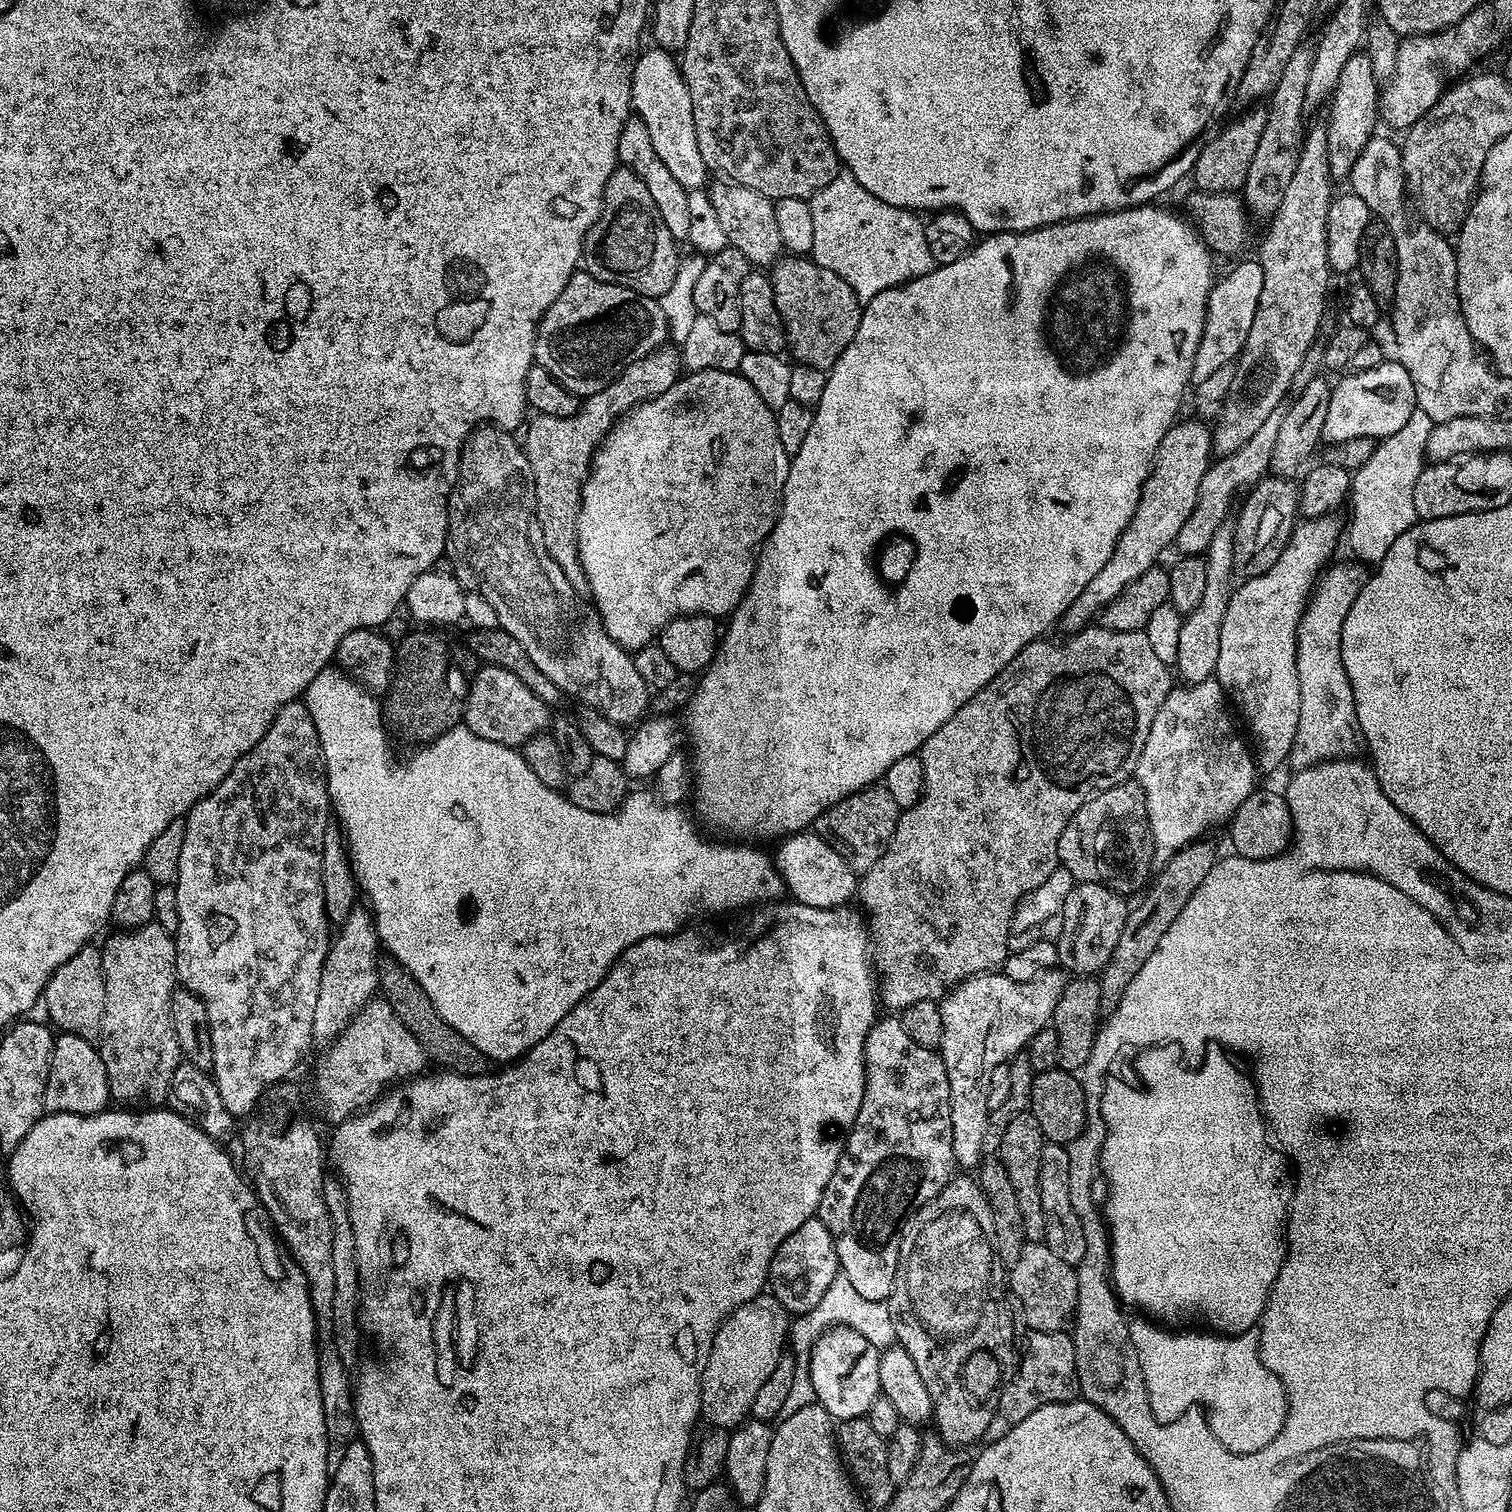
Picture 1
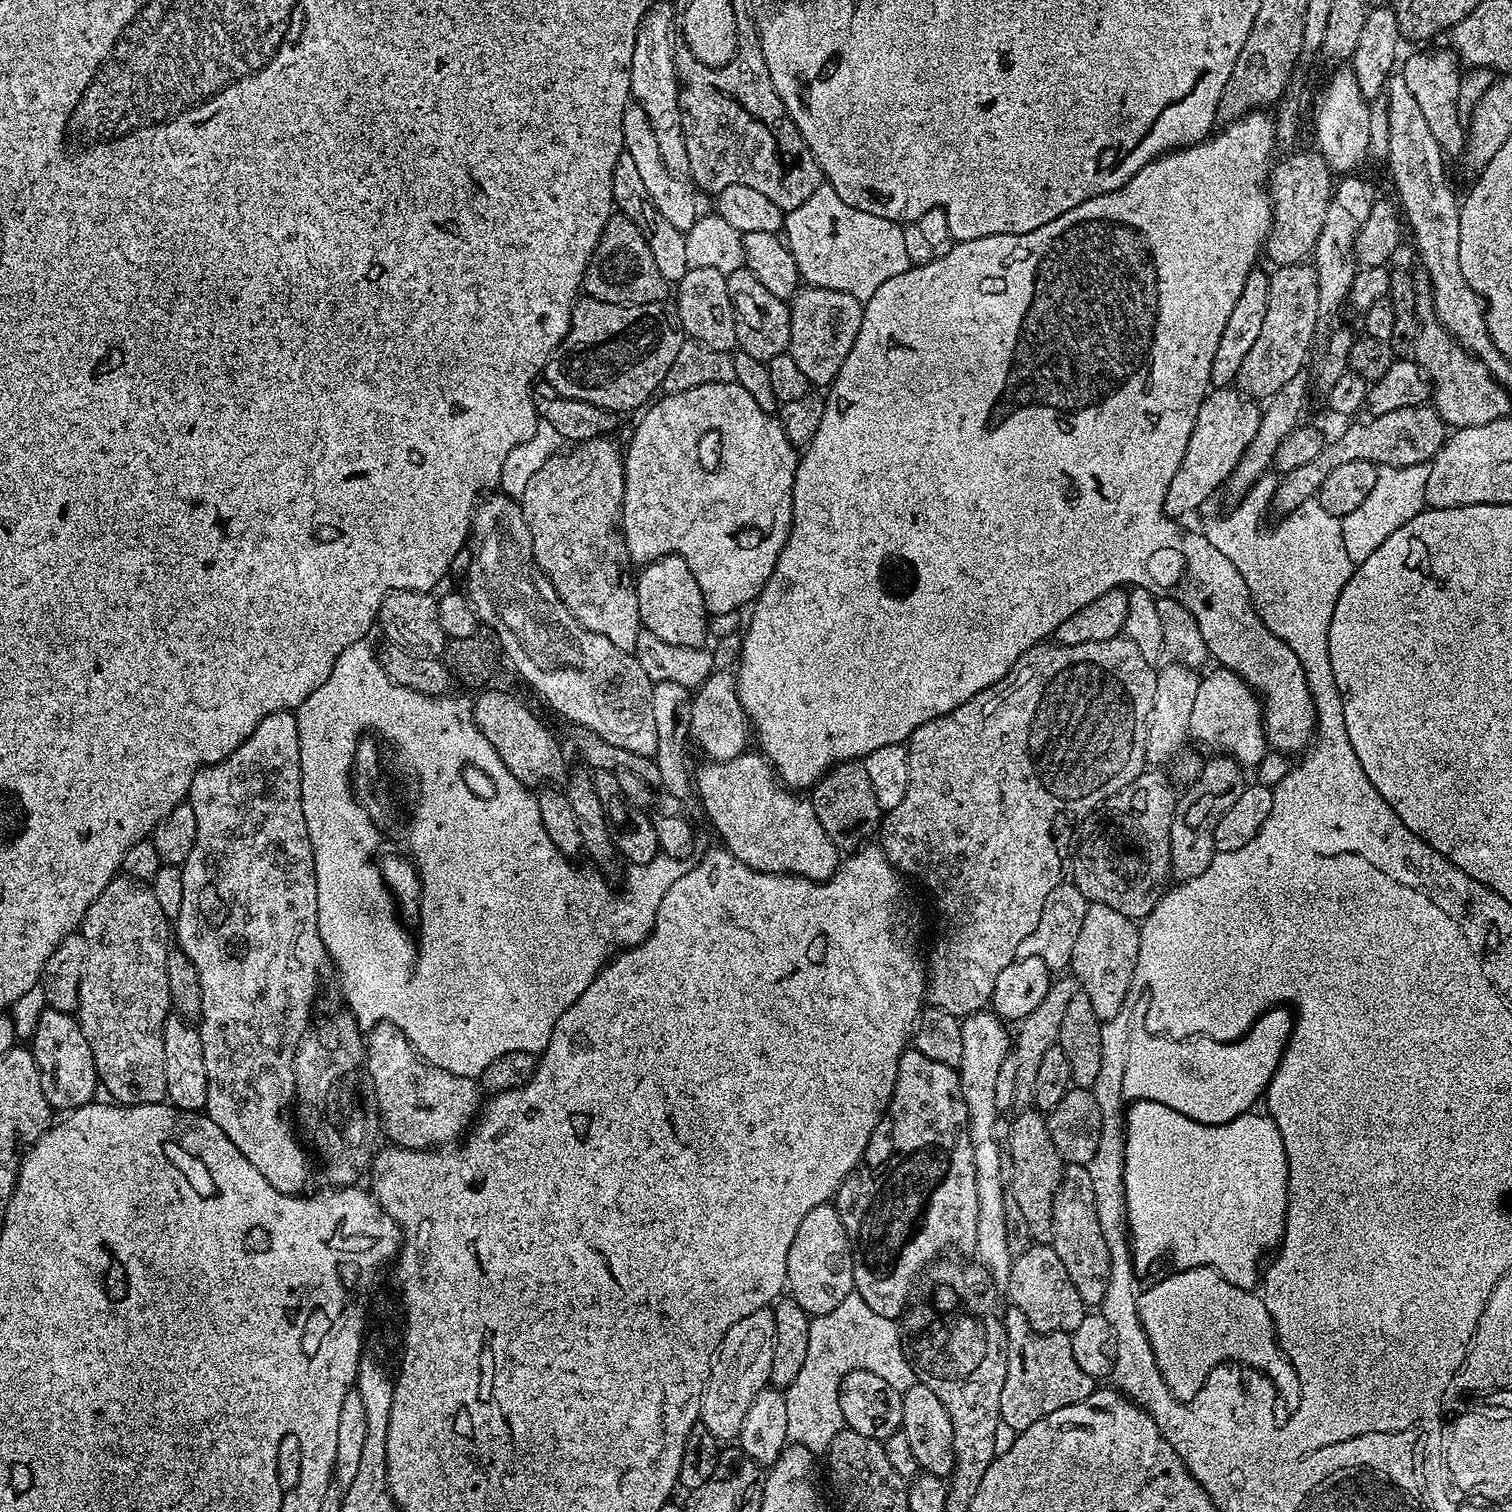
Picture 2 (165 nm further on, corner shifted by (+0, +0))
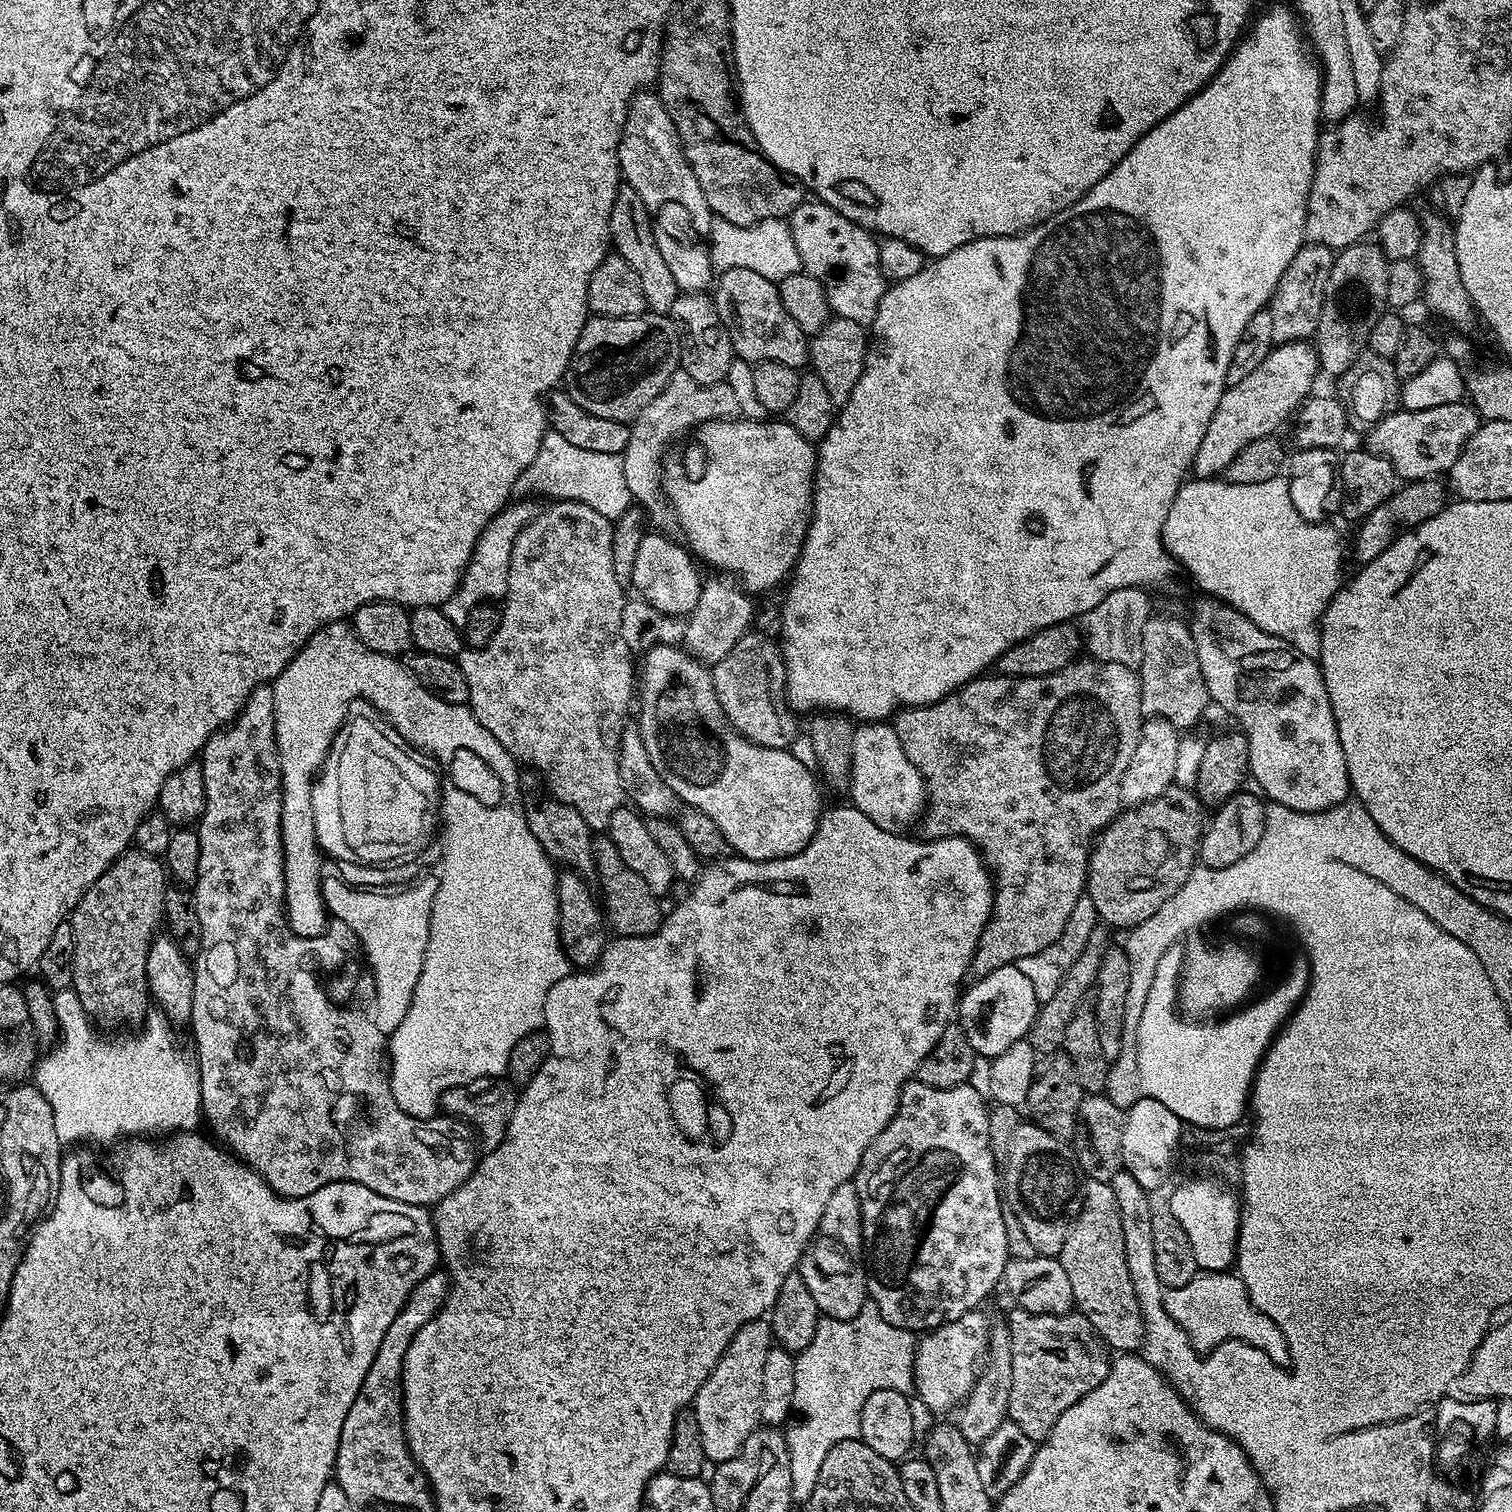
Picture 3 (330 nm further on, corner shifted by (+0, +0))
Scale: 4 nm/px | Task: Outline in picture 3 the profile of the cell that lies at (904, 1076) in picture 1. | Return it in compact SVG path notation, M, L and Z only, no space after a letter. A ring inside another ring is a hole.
M915 1078L909 1080L906 1087L900 1095L900 1105L894 1114L892 1121L886 1126L886 1130L882 1130L882 1134L878 1134L878 1138L874 1138L874 1142L870 1142L870 1146L866 1150L866 1154L862 1154L862 1162L857 1170L854 1183L856 1185L856 1193L858 1194L858 1202L860 1203L860 1213L862 1214L862 1234L864 1235L864 1254L866 1257L866 1275L868 1278L868 1296L871 1303L878 1306L878 1310L882 1314L882 1318L886 1318L886 1322L890 1322L899 1328L906 1328L909 1332L923 1334L933 1328L940 1328L944 1324L954 1322L958 1318L962 1318L962 1314L967 1312L975 1312L981 1307L980 1303L995 1290L1004 1279L1004 1267L1008 1265L1010 1259L1008 1255L1008 1247L1006 1246L1006 1222L1002 1222L1002 1214L1005 1212L1005 1205L1002 1203L1002 1180L998 1175L998 1152L990 1146L990 1118L988 1117L989 1105L986 1103L985 1097L978 1094L978 1090L974 1090L971 1084L959 1084L953 1088L939 1088L938 1086L926 1086L926 1082Z

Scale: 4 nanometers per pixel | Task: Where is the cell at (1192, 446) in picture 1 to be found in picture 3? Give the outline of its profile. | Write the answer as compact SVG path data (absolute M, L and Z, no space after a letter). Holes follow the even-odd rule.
M1292 340L1288 344L1276 344L1272 352L1262 358L1258 370L1246 374L1242 382L1225 387L1218 410L1214 410L1210 426L1206 426L1202 446L1198 446L1198 454L1194 454L1191 471L1200 478L1219 477L1226 466L1234 462L1234 454L1238 454L1242 446L1263 436L1273 435L1276 427L1299 409L1313 391L1312 383L1316 376L1316 349L1311 343Z

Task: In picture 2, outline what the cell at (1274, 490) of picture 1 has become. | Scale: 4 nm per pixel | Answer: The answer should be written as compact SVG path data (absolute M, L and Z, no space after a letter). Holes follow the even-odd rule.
M1427 403L1420 404L1417 408L1403 408L1402 410L1390 410L1390 414L1382 414L1381 416L1372 416L1371 418L1367 418L1368 420L1360 420L1357 419L1355 422L1357 424L1352 424L1349 426L1345 432L1340 432L1336 437L1329 439L1327 443L1324 445L1324 449L1320 451L1318 454L1318 458L1314 458L1311 462L1305 462L1302 466L1298 466L1298 470L1290 470L1289 472L1283 473L1279 477L1276 493L1272 496L1272 504L1275 507L1280 507L1284 509L1280 510L1291 510L1297 508L1302 504L1302 502L1306 502L1307 500L1313 499L1319 493L1320 487L1322 486L1322 482L1326 482L1326 474L1330 474L1334 471L1338 466L1343 466L1345 462L1358 462L1359 460L1365 460L1366 462L1370 462L1371 464L1375 464L1377 466L1388 465L1390 467L1406 467L1406 466L1414 466L1415 464L1427 464L1433 460L1434 457L1440 452L1440 447L1443 446L1444 441L1446 439L1446 425L1442 417L1436 413L1435 407L1429 406Z

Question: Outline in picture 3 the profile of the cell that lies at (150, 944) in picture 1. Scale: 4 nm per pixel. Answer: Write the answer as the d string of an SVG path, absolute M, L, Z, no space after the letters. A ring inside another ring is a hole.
M129 850L82 894L72 912L74 978L72 991L93 1021L136 1024L150 1011L146 954L164 919L166 869L155 856Z

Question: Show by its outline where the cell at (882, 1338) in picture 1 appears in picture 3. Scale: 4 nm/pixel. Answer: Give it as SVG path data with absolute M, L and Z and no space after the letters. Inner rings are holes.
M866 1302L862 1310L849 1320L821 1319L818 1330L814 1330L814 1342L810 1342L810 1346L806 1346L806 1350L802 1350L796 1356L792 1415L786 1428L793 1501L806 1502L810 1494L814 1494L818 1470L822 1470L822 1462L830 1446L838 1446L838 1442L859 1437L860 1411L866 1398L870 1398L874 1390L898 1390L908 1394L915 1389L914 1354L917 1343L917 1333L886 1322L878 1306L871 1302Z

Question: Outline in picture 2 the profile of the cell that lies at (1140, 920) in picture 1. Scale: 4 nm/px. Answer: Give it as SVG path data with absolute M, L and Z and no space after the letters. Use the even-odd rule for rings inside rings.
M1227 754L1213 755L1213 760L1200 772L1200 777L1192 784L1188 793L1181 795L1176 802L1176 809L1170 822L1170 862L1172 863L1171 879L1183 882L1202 874L1206 866L1217 854L1214 846L1214 829L1222 814L1238 802L1242 790L1246 787L1245 769L1239 762Z

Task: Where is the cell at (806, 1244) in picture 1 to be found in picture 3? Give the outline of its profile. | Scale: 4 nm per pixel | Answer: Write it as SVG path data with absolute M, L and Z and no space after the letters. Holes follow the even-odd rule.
M855 1183L838 1186L822 1210L818 1230L812 1235L808 1249L801 1258L798 1271L806 1282L806 1287L818 1302L821 1313L829 1320L849 1320L854 1318L866 1303L868 1278L862 1234L862 1214Z

